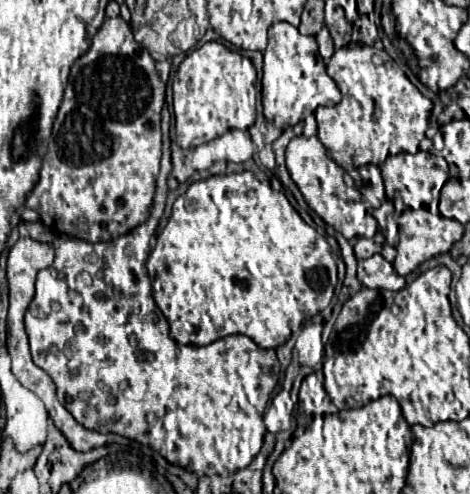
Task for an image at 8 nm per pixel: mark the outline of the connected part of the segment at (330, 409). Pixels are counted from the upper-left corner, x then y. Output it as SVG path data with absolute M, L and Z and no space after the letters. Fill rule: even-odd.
M322 370L315 371L308 375L302 382L299 394L298 404L302 404L305 399L311 399L318 407L317 414L334 414L339 410L331 402L324 388L324 376Z

